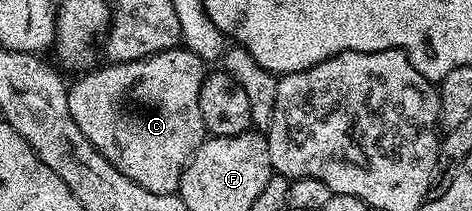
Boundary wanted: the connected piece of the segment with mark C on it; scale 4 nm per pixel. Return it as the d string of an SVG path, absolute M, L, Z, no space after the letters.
M179 46L144 60L105 66L79 75L82 77L69 85L68 110L72 110L76 126L120 174L132 178L144 190L177 193L184 170L208 136L200 114L200 86L207 65L195 52Z

